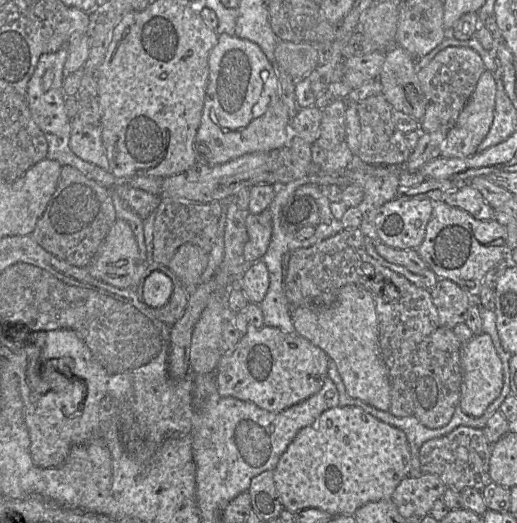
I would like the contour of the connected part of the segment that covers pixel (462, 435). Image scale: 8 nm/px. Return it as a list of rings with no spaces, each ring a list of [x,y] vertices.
[[[459,426],[445,436],[423,443],[419,451],[420,470],[438,476],[448,489],[462,491],[474,488],[482,492],[491,482],[489,464],[492,445],[483,429]]]

